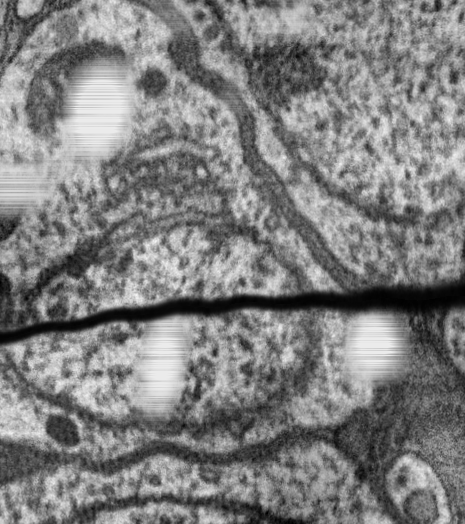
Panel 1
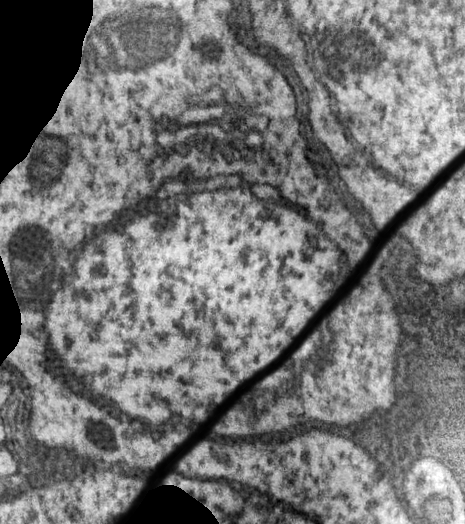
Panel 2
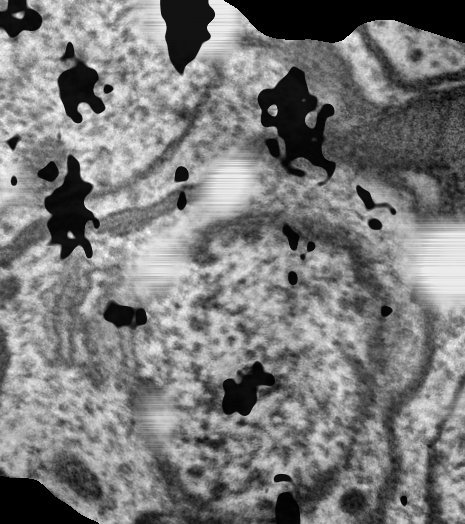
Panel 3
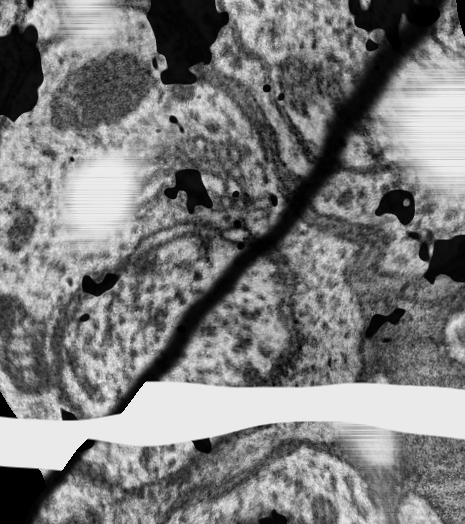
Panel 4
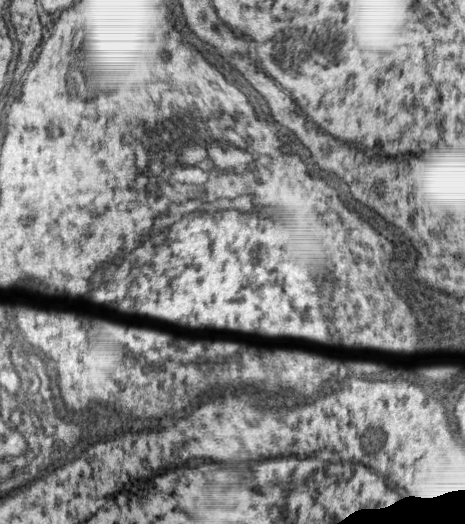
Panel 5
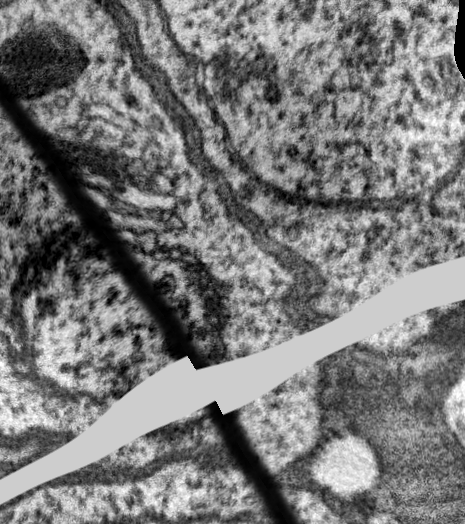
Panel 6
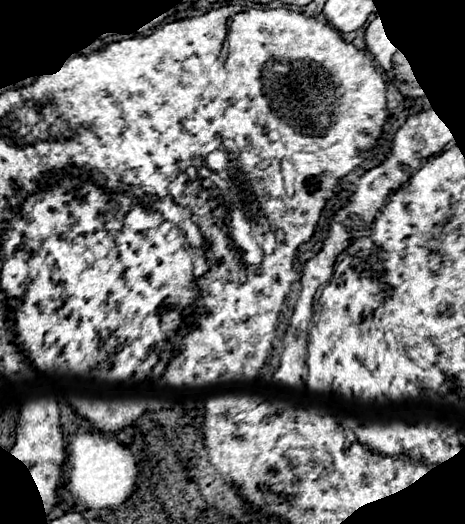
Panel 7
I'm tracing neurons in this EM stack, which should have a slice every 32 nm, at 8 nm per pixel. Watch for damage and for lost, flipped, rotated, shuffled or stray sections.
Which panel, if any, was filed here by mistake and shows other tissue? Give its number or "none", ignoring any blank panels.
none

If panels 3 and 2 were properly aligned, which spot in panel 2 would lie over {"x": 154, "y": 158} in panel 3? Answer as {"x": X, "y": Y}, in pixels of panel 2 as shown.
{"x": 389, "y": 171}

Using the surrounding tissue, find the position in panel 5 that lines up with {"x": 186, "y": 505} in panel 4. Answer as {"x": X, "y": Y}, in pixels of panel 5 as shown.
{"x": 223, "y": 404}

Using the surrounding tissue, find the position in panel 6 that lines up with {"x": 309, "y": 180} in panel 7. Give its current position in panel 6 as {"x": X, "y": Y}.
{"x": 126, "y": 99}

